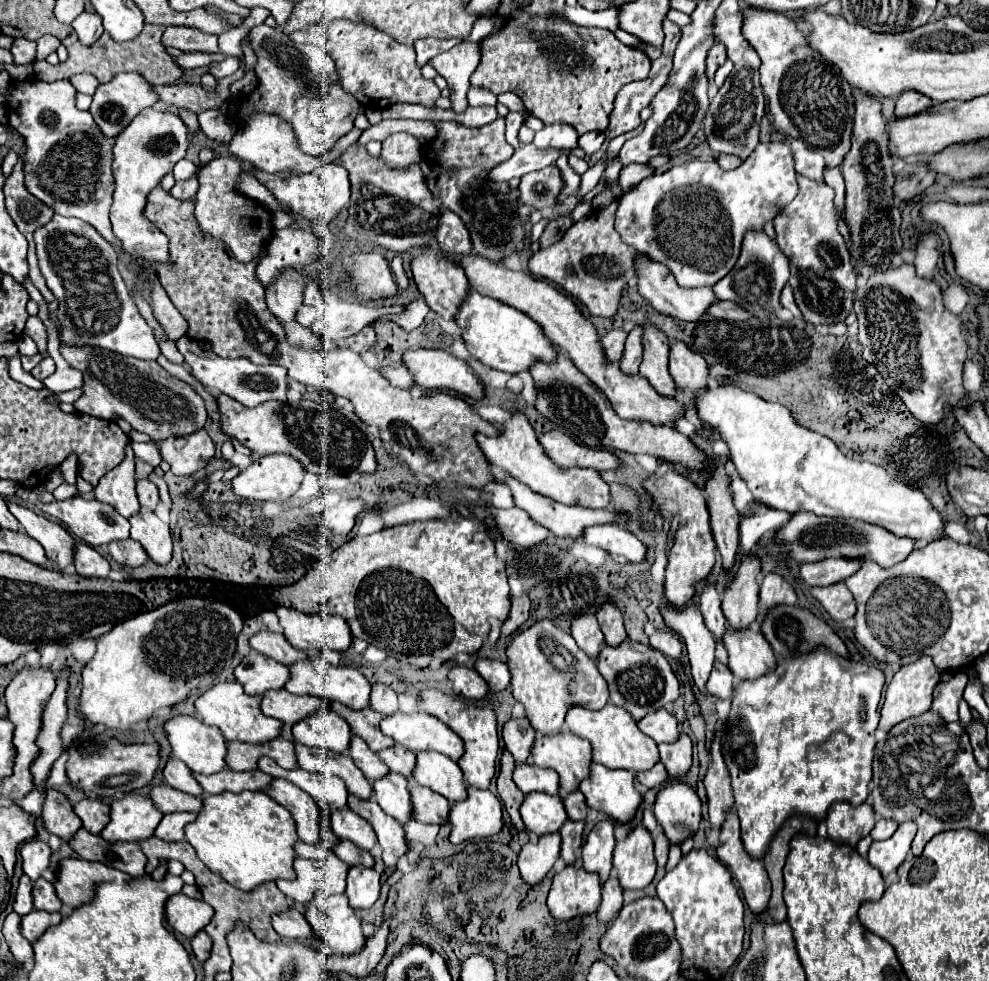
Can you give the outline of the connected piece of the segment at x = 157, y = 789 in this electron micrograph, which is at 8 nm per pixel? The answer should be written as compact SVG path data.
M168 784L154 786L152 788L152 802L162 814L172 814L172 812L200 812L202 800L188 796L184 792L176 792Z

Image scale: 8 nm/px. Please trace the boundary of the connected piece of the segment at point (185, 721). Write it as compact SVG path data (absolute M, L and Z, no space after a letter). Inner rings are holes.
M176 716L164 724L168 740L172 744L172 754L182 760L192 772L198 774L216 774L226 768L226 740L222 732L214 726L206 726L204 722L196 720L194 716Z

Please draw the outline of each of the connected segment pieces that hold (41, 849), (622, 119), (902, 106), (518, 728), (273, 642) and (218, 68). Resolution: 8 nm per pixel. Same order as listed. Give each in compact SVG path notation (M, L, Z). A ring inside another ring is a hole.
M30 840L30 842L26 842L22 846L20 854L22 854L22 860L24 860L24 874L32 882L36 882L50 864L50 848L48 848L48 844L40 842L40 840Z
M664 18L662 28L664 28L664 34L666 34L664 52L662 52L660 60L654 60L654 62L652 62L652 70L650 70L650 74L648 74L646 80L630 82L630 84L626 84L626 86L618 92L614 102L614 109L612 110L612 114L610 114L610 124L608 124L608 128L604 130L604 134L606 134L608 140L610 140L610 138L616 138L616 136L620 136L620 134L626 134L626 132L630 132L630 130L634 130L634 128L638 128L638 126L640 126L640 116L638 116L640 110L646 108L648 102L652 100L652 96L666 84L666 78L668 78L668 74L670 74L670 70L672 70L672 56L674 56L674 50L676 50L676 44L678 44L682 32L680 32L680 26L678 26L678 24L672 24L668 18Z
M904 92L896 100L896 116L916 116L916 112L922 112L924 108L930 108L932 100L918 92Z
M526 718L522 720L508 720L504 724L502 736L506 750L514 756L516 764L528 764L532 758L532 744L534 744L534 728Z
M262 630L256 636L252 636L250 646L256 652L260 652L260 654L264 654L264 656L268 656L268 658L284 664L284 666L292 666L296 662L306 660L306 652L292 648L282 634L268 632L268 630Z
M226 56L222 62L216 62L210 72L214 74L214 78L224 78L224 76L230 76L232 72L236 72L240 66L240 60L236 56Z

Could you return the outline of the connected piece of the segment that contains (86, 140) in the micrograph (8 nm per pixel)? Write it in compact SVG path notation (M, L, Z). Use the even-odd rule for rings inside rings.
M42 80L34 82L12 82L10 86L10 124L26 138L28 152L24 162L24 176L26 176L26 188L30 194L34 194L38 200L48 204L56 214L60 216L74 216L88 224L92 224L112 246L116 248L116 238L112 234L108 210L112 204L112 146L114 138L106 138L98 126L94 124L90 112L82 112L74 104L76 88L70 84L70 80L56 80L52 84L46 84Z

